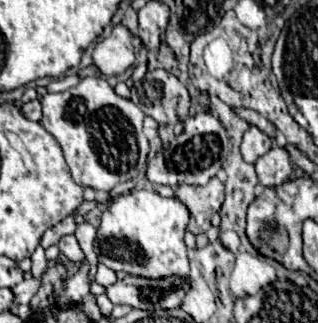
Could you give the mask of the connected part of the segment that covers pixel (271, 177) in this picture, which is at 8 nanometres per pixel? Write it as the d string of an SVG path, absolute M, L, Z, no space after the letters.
M273 146L267 154L263 154L257 162L255 162L255 170L259 176L259 182L263 186L279 186L283 182L287 182L293 174L293 164L291 164L291 156L285 148Z

